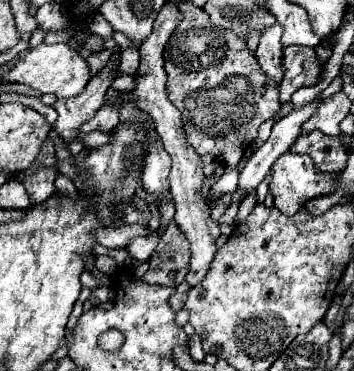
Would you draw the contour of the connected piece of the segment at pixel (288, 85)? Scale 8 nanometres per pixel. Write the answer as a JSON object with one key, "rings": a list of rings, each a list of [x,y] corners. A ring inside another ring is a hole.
{"rings":[[[285,46],[283,48],[285,76],[281,82],[281,102],[289,102],[291,94],[301,86],[315,86],[323,72],[323,62],[319,60],[315,48],[307,46]]]}

